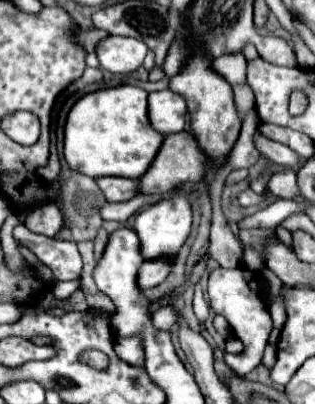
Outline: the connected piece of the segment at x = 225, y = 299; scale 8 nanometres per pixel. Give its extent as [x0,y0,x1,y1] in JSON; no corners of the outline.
[207,267,273,375]

